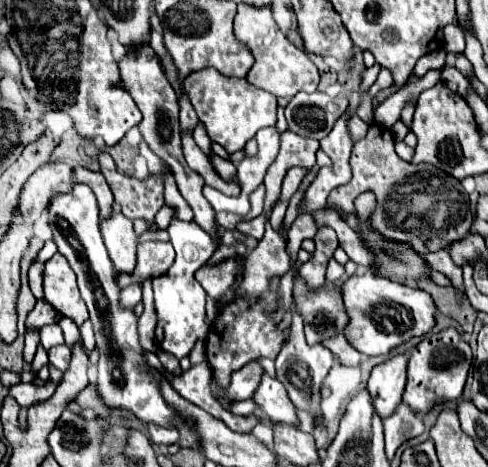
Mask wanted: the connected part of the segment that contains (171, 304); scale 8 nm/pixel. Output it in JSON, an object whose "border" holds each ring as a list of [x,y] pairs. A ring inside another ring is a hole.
{"border":[[[174,219],[166,231],[168,231],[170,243],[176,249],[176,261],[164,275],[152,279],[152,289],[154,289],[154,305],[156,305],[156,313],[158,313],[156,335],[170,333],[170,337],[156,337],[156,341],[160,345],[160,349],[182,359],[182,357],[188,357],[188,353],[192,351],[196,341],[206,341],[206,337],[208,337],[210,325],[204,321],[206,319],[206,311],[204,311],[206,291],[204,291],[204,287],[200,287],[200,283],[196,283],[194,271],[212,257],[212,253],[216,251],[216,243],[194,221],[184,223],[184,221]]]}

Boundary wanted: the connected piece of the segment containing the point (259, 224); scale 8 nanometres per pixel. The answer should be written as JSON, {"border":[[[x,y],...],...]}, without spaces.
{"border":[[[262,213],[261,215],[255,217],[250,222],[240,222],[237,225],[237,229],[244,233],[245,235],[250,235],[254,237],[257,241],[262,239],[265,232],[266,217]]]}

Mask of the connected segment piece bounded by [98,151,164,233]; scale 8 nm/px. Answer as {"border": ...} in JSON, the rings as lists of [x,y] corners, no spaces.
{"border":[[[102,151],[98,153],[100,171],[104,173],[112,193],[114,203],[128,219],[144,219],[150,223],[150,233],[158,233],[154,225],[156,213],[164,207],[164,181],[160,175],[150,175],[146,179],[136,179],[124,173],[118,173],[114,159]]]}

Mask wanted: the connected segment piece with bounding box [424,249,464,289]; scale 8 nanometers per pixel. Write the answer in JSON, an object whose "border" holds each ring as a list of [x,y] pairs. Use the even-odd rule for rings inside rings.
{"border":[[[440,249],[436,253],[428,253],[428,255],[424,255],[424,259],[434,271],[442,271],[444,275],[448,275],[456,289],[464,289],[464,285],[462,285],[462,269],[452,263],[446,249]]]}

